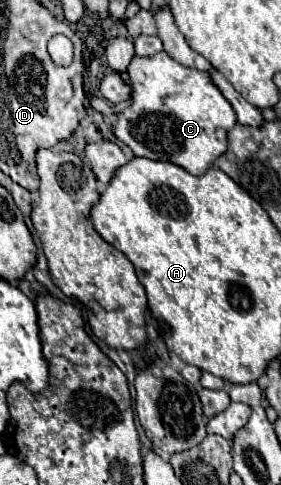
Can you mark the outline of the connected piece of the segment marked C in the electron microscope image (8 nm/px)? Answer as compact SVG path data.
M164 51L156 53L154 57L134 57L128 73L134 87L132 105L118 115L114 135L122 143L126 143L138 157L170 161L184 167L192 175L202 175L212 165L212 161L226 151L226 133L236 125L236 113L232 105L212 85L208 73L184 67Z

